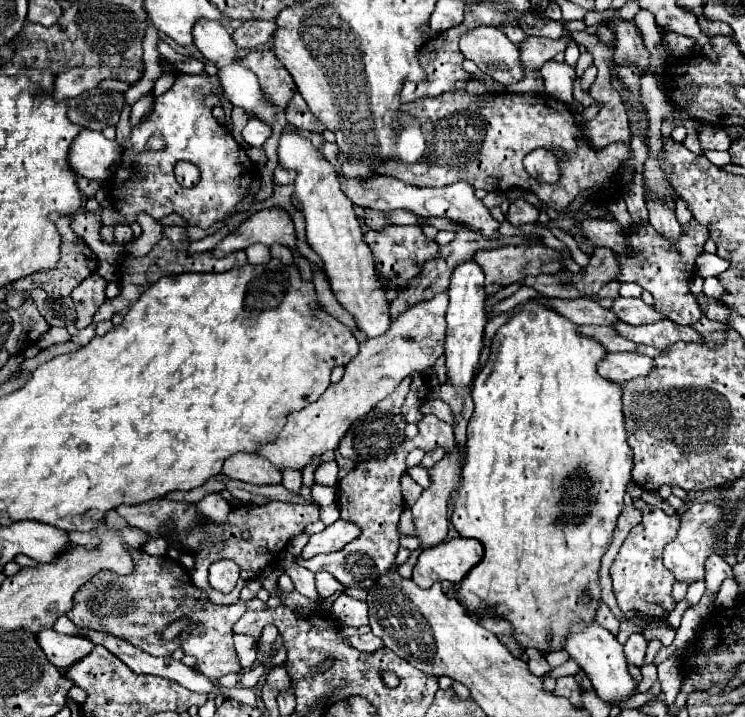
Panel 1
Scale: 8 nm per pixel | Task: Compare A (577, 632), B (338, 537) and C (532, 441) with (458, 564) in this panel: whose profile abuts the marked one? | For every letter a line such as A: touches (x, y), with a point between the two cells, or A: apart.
A: apart
B: apart
C: touches (480, 559)

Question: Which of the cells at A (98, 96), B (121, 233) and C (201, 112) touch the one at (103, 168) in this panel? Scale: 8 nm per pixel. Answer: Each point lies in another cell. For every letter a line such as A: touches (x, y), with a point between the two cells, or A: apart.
A: touches (91, 129)
B: apart
C: touches (116, 167)

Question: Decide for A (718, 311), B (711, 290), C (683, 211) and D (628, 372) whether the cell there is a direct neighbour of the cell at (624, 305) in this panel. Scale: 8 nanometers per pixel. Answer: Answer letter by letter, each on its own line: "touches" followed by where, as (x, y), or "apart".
A: apart
B: apart
C: apart
D: apart

